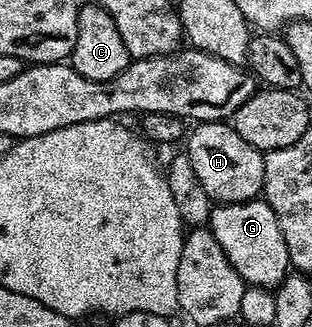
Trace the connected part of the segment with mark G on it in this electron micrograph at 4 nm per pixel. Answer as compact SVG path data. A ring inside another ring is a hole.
M265 198L249 199L246 203L219 203L210 213L208 226L216 241L220 241L220 249L224 249L232 269L249 286L274 289L286 279L291 270L288 245L284 245L284 233L280 233L276 213L272 213Z

